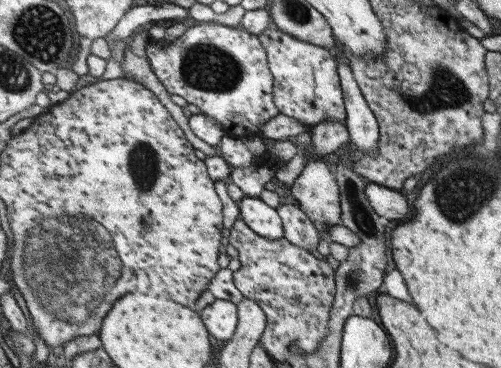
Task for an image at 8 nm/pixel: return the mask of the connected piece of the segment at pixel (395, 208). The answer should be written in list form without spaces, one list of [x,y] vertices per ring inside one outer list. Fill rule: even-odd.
[[[370,182],[366,186],[365,194],[374,212],[386,222],[401,220],[410,215],[406,196],[400,194],[398,190]]]

